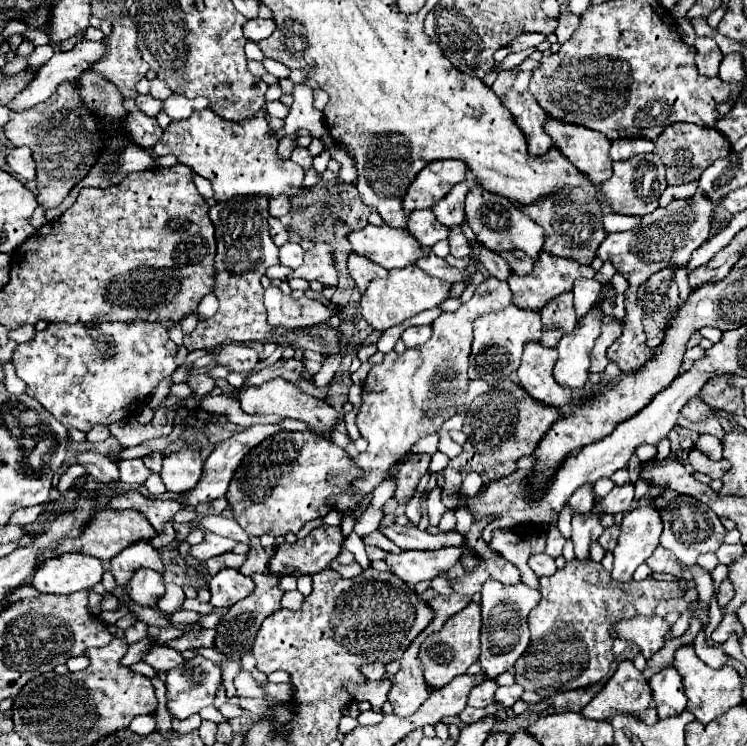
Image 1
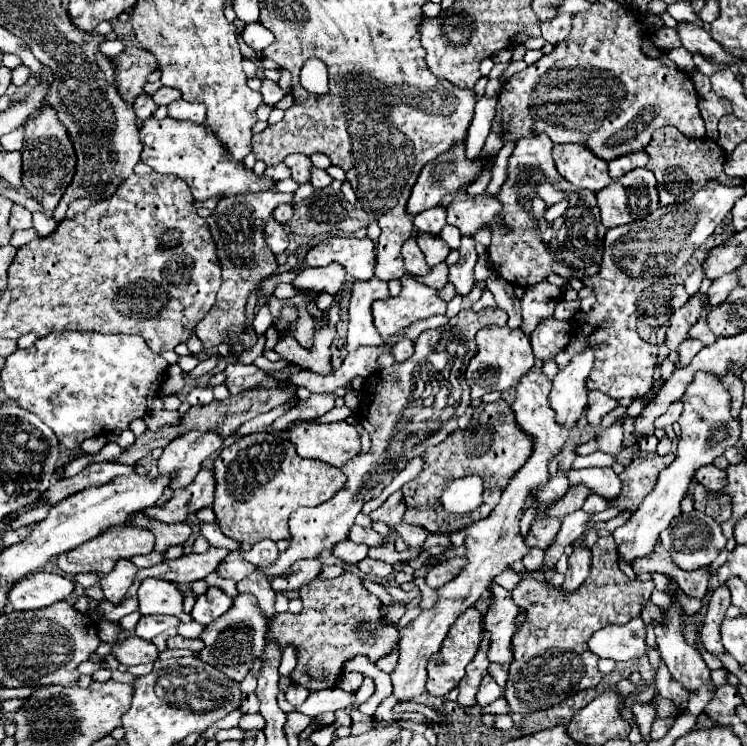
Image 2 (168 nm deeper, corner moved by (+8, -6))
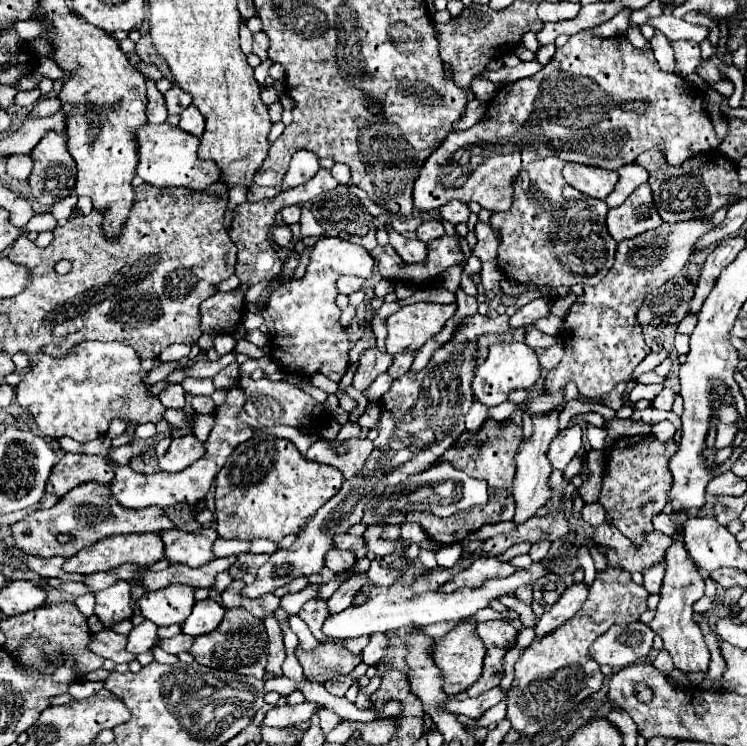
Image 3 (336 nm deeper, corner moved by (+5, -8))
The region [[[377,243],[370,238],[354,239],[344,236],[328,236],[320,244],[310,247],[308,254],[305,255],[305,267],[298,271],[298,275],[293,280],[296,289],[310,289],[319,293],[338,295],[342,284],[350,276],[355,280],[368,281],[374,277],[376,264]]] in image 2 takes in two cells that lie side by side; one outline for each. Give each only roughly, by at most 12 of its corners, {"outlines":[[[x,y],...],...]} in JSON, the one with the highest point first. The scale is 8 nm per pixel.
{"outlines":[[[328,236],[307,267],[340,264],[355,280],[374,277],[377,243]],[[337,263],[299,269],[293,285],[338,295],[348,272]]]}

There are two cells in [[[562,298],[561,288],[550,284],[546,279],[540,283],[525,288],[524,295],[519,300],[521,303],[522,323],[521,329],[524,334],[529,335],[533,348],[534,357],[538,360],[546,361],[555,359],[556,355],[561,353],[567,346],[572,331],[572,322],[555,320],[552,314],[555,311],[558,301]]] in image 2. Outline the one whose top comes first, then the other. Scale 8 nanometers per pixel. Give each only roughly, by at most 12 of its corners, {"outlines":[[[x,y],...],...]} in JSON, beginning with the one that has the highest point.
{"outlines":[[[546,279],[526,287],[522,332],[530,335],[552,317],[561,288]],[[553,317],[529,335],[534,357],[555,359],[567,346],[572,322]]]}

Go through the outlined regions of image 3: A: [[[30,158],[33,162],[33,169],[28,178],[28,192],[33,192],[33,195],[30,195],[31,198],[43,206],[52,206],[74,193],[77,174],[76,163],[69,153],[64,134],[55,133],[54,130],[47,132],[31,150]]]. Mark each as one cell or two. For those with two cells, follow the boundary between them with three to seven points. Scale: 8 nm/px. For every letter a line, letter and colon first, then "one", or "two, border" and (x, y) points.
A: one

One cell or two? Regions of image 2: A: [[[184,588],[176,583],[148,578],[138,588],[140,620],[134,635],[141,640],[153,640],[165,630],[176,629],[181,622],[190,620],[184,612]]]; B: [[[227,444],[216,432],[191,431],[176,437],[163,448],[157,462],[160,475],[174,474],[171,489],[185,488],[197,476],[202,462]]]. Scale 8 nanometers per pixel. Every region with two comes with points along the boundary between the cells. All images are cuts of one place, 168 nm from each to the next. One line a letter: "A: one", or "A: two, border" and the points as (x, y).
A: two, border (141, 615), (162, 613), (173, 615), (181, 621)
B: one

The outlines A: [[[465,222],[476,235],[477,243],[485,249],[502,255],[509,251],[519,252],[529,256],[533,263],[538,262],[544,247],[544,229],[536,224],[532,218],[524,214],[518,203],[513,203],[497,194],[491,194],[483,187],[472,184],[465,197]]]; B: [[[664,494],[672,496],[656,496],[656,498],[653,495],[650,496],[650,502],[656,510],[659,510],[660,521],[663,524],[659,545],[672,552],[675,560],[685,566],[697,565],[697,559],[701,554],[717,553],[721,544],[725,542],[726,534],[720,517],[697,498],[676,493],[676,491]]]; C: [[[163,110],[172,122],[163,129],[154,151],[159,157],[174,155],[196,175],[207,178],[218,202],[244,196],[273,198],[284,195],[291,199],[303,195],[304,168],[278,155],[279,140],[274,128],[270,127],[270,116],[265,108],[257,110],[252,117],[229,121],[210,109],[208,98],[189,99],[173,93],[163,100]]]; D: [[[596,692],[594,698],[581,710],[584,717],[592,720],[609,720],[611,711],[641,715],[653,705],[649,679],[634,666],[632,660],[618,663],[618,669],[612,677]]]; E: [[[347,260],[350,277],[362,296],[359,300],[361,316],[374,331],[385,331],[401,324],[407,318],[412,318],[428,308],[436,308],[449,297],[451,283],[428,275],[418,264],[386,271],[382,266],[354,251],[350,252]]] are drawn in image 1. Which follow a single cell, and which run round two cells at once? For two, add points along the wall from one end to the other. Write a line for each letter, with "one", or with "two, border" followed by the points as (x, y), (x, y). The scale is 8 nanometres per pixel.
A: one
B: one
C: two, border (208, 107), (199, 109), (188, 117), (172, 120)
D: one
E: two, border (388, 271), (385, 277), (375, 277), (362, 293)

